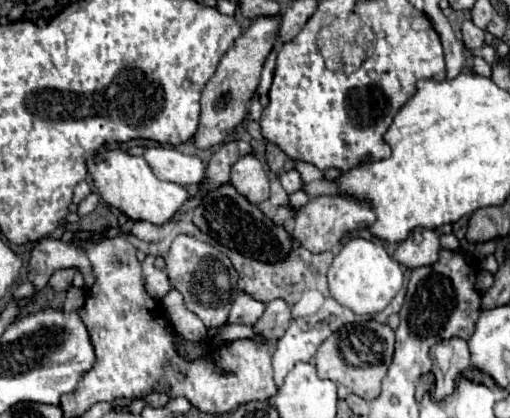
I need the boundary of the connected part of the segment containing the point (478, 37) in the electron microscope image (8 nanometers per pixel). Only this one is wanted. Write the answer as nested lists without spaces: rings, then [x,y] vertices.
[[[466,19],[462,23],[462,41],[468,49],[476,49],[484,45],[484,31],[472,23],[472,19]]]

